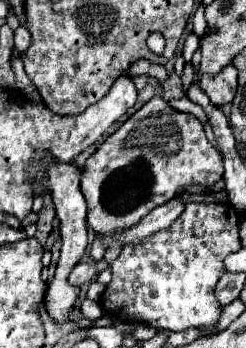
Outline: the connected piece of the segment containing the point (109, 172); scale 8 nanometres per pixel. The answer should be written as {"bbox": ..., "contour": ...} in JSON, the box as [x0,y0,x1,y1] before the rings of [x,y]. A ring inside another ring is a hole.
{"bbox":[82,96,224,236],"contour":[[[154,96],[136,110],[82,168],[82,194],[88,202],[88,226],[102,236],[136,226],[150,210],[166,204],[188,186],[212,186],[224,174],[220,152],[208,142],[200,120],[174,110],[162,96]]]}

